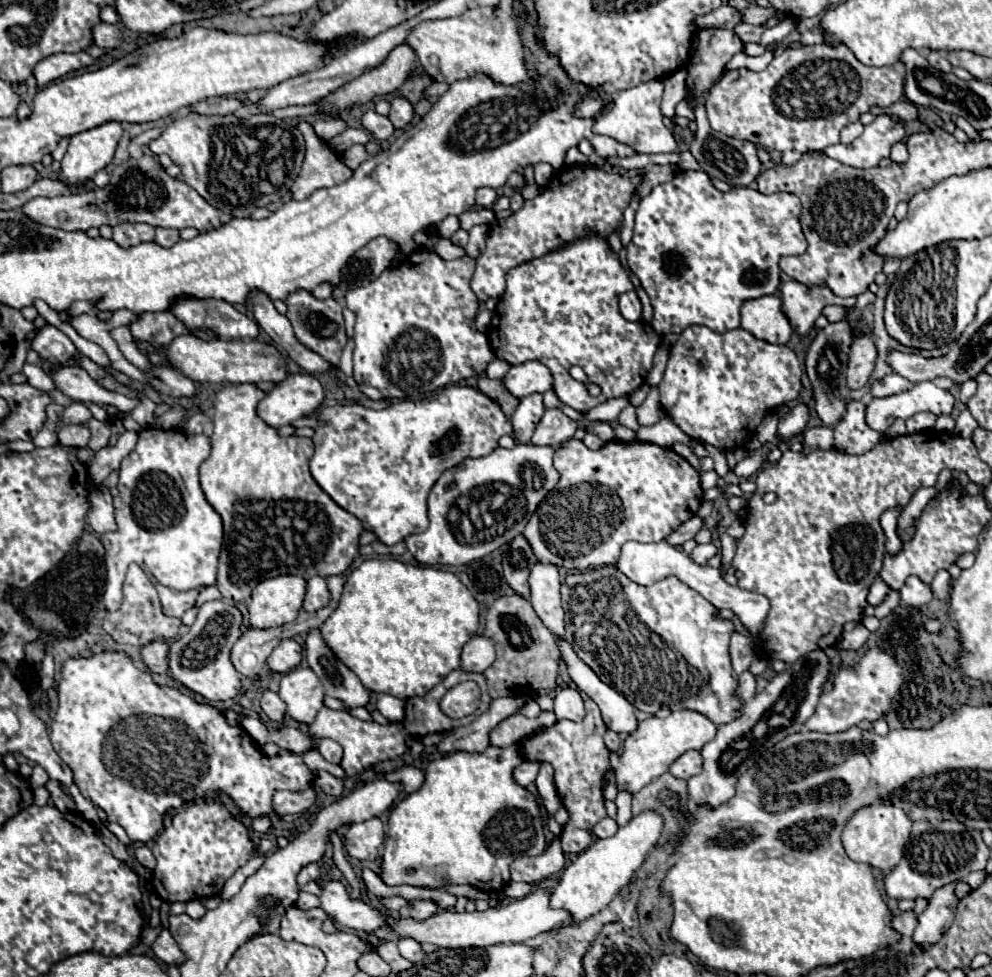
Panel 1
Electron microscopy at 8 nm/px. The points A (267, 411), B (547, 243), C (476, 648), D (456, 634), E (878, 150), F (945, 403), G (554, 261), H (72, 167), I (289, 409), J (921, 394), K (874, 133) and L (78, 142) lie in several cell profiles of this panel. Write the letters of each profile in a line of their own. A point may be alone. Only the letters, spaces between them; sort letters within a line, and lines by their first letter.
A I
B
C
D
E K
F J
G
H L

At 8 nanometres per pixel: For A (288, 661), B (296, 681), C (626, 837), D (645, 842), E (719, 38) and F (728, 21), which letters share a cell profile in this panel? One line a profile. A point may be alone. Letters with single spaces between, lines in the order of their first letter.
A
B
C D
E
F

